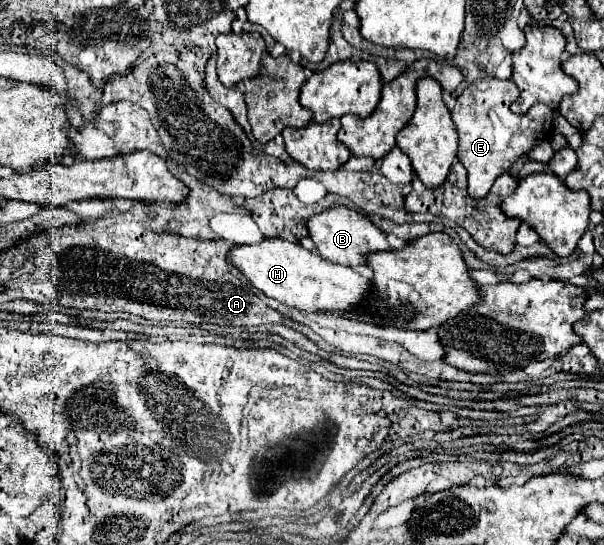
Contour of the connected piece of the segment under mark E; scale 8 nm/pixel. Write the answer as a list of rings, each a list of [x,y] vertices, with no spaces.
[[[483,77],[463,89],[451,111],[455,129],[459,133],[457,157],[467,169],[467,191],[473,199],[485,197],[499,175],[507,173],[517,159],[525,157],[537,143],[553,135],[553,109],[537,103],[527,113],[517,115],[509,109],[517,95],[519,89],[511,79],[503,81],[495,77]]]

